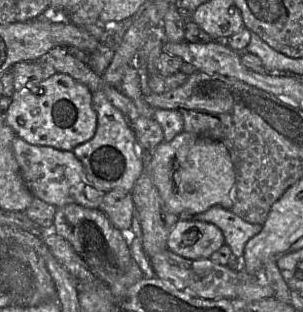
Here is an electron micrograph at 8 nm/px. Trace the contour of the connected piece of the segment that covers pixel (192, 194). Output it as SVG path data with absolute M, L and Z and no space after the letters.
M182 131L170 142L159 144L152 152L147 153L147 171L156 187L165 208L172 214L187 212L192 215L201 214L213 206L221 206L226 210L232 207L232 188L235 173L229 151L217 140Z

